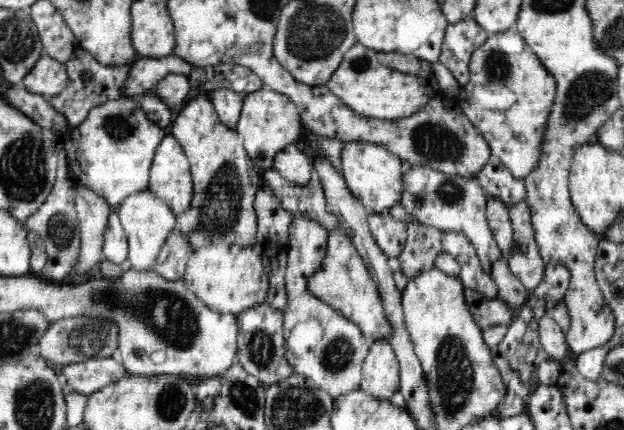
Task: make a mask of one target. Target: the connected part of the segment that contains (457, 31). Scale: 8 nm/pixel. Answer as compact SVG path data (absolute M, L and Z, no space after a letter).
M473 16L462 22L448 24L439 62L452 72L461 86L469 82L473 51L487 40L488 35Z

